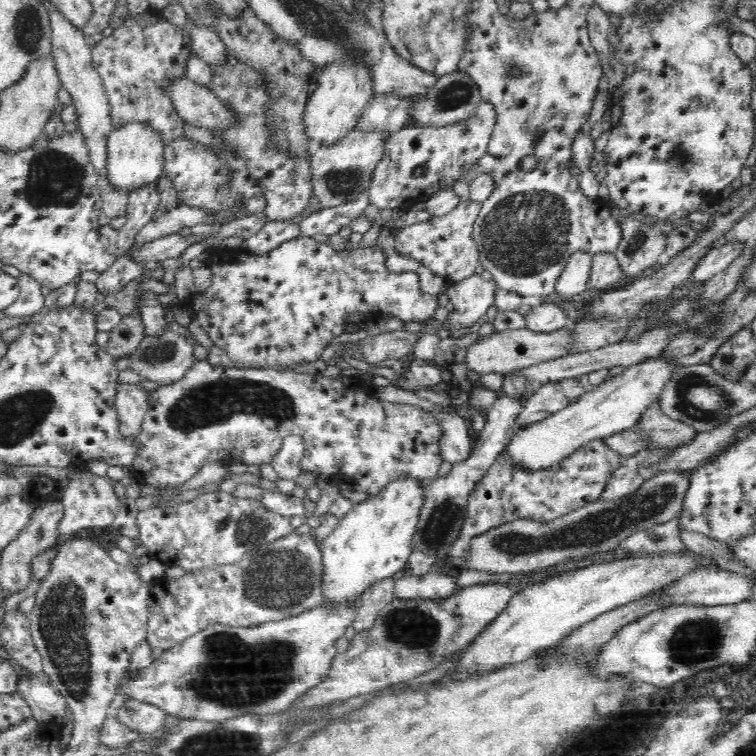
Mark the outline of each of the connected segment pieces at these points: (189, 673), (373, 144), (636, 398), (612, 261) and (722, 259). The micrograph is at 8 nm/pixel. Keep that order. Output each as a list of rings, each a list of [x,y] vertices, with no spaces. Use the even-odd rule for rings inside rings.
[[[359,598],[354,604],[344,604],[338,608],[322,605],[255,627],[212,623],[206,630],[185,638],[180,644],[152,660],[136,680],[124,680],[123,685],[117,688],[117,695],[158,706],[168,715],[186,720],[220,722],[226,718],[246,714],[286,712],[286,709],[294,704],[296,697],[302,696],[306,689],[318,684],[327,675],[331,660],[337,653],[336,641],[344,634],[346,628],[351,626],[358,603]]]
[[[354,129],[342,142],[332,146],[320,145],[314,147],[314,153],[310,160],[311,182],[314,196],[325,210],[352,202],[360,194],[369,192],[374,170],[386,156],[386,142],[391,132],[386,130],[359,131]]]
[[[660,354],[658,358],[632,366],[614,378],[607,378],[566,408],[514,433],[502,452],[503,456],[515,468],[538,472],[560,464],[592,440],[605,440],[613,434],[634,428],[641,412],[659,398],[664,383],[675,368]]]
[[[601,253],[592,257],[592,261],[587,289],[596,290],[601,294],[612,290],[612,286],[616,286],[622,277],[616,257]]]
[[[728,242],[719,248],[708,250],[692,269],[691,281],[704,284],[711,280],[716,274],[728,267],[734,258],[740,256],[744,247],[744,243]]]

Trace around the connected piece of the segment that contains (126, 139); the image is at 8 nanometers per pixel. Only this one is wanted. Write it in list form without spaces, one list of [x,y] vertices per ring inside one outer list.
[[[130,122],[114,130],[107,138],[105,174],[116,192],[129,193],[140,186],[156,182],[163,176],[165,144],[145,123]]]

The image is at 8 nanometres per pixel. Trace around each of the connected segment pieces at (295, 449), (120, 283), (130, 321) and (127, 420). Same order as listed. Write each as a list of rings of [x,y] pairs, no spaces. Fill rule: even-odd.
[[[290,435],[284,438],[272,464],[279,478],[294,480],[302,474],[301,460],[304,451],[305,444],[300,435]]]
[[[127,254],[119,257],[115,264],[101,272],[96,280],[96,287],[102,296],[115,294],[125,288],[132,280],[141,276],[144,272],[144,265],[136,265]]]
[[[122,315],[122,320],[112,330],[108,331],[110,338],[108,338],[106,350],[115,360],[121,359],[132,350],[136,350],[140,346],[140,341],[144,336],[144,323],[138,316]]]
[[[119,384],[115,396],[118,432],[121,438],[139,438],[147,413],[149,391],[138,384]]]

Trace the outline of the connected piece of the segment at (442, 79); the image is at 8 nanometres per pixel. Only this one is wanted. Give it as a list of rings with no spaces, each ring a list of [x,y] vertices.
[[[458,69],[457,71],[439,76],[436,82],[427,88],[425,93],[416,96],[407,110],[408,124],[406,126],[445,127],[466,120],[482,102],[482,95],[476,81],[472,80],[470,73]]]

